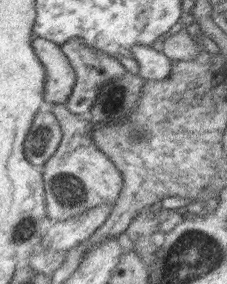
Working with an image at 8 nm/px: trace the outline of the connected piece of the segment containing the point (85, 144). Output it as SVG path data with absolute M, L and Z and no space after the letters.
M50 103L61 126L63 137L56 152L40 168L45 181L45 209L50 219L64 221L82 215L98 205L116 204L122 191L127 190L125 174L101 151L93 141L92 121L80 120L63 103Z

